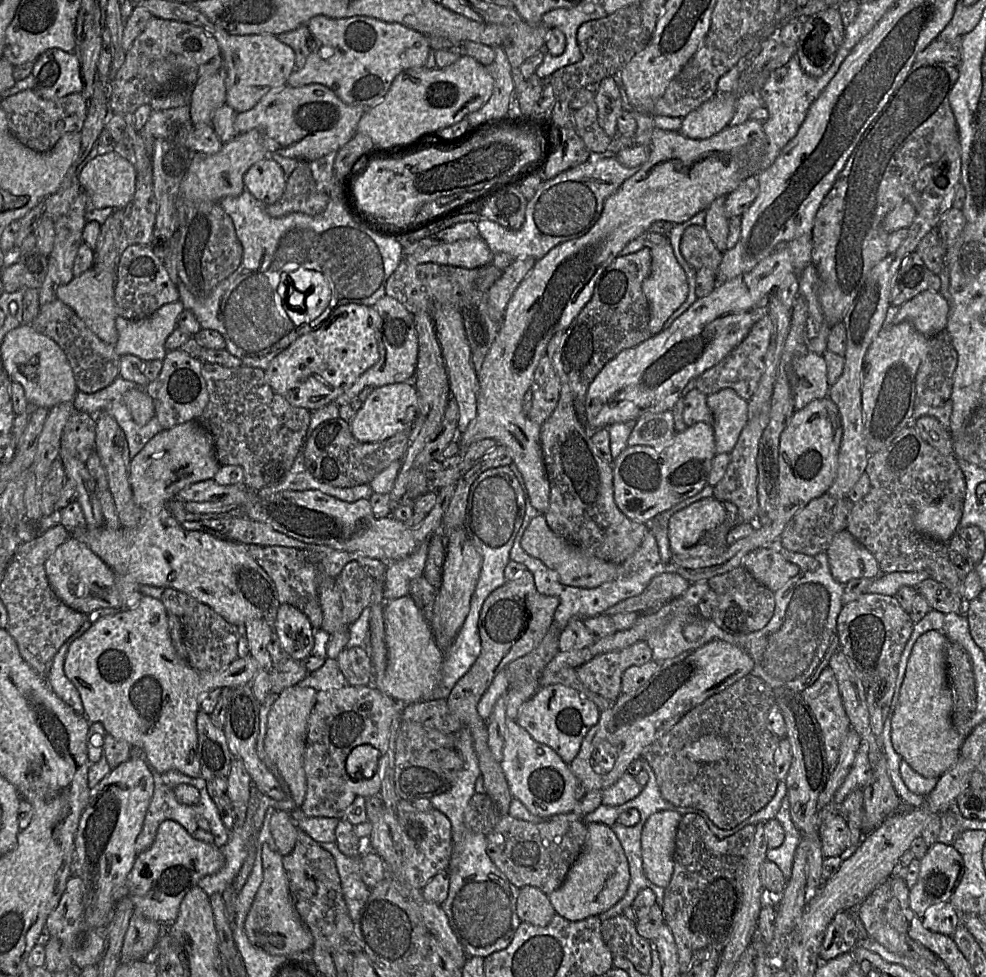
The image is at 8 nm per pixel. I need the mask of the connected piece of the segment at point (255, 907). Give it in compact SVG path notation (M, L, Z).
M263 844L262 862L263 880L245 920L248 939L271 955L287 956L310 951L313 947L313 936L294 906L283 866L283 856L279 851L271 851L267 844Z

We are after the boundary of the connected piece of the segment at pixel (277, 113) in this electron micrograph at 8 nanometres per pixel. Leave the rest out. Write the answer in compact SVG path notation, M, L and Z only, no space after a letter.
M287 84L266 93L252 109L238 113L235 125L240 133L252 129L262 131L269 154L312 162L346 144L357 132L357 124L365 111L362 106L345 104L322 84L301 87Z

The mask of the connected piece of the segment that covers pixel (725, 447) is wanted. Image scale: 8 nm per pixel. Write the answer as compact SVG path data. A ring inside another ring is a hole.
M724 388L707 396L707 405L714 417L715 452L716 454L730 454L748 421L748 401L741 398L733 389Z

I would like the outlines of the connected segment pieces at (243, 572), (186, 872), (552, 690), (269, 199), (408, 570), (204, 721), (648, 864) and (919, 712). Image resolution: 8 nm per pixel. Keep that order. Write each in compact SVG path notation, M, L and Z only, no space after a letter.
M190 420L169 430L156 434L131 460L129 483L133 499L142 510L142 517L134 528L111 529L85 528L70 533L73 538L84 542L99 556L116 576L133 578L140 585L158 588L173 588L184 592L206 604L226 621L236 626L253 619L264 619L273 625L281 605L275 585L264 569L242 546L219 540L211 534L186 530L167 508L168 502L185 487L204 480L213 479L220 469L211 434L196 420Z
M165 820L159 825L153 844L136 855L124 884L117 890L117 902L127 897L133 903L134 912L168 925L177 918L185 894L201 878L218 872L224 864L220 848L195 839L174 820Z
M560 684L541 687L518 711L515 722L536 742L550 747L569 765L577 756L582 740L599 721L597 706L578 691Z
M268 156L252 165L244 175L245 190L265 205L277 202L286 188L282 167Z
M423 542L413 553L389 564L383 580L386 601L408 595L410 582L424 574L428 543Z
M200 709L196 716L197 756L201 777L206 781L228 777L232 755L223 728L215 726L210 714Z
M659 811L649 816L641 833L643 870L647 879L666 888L674 871L676 833L683 815Z
M938 630L927 631L917 639L891 719L894 750L913 770L927 778L939 778L949 771L955 765L964 742L951 722L952 696L946 674L948 645L948 638Z

